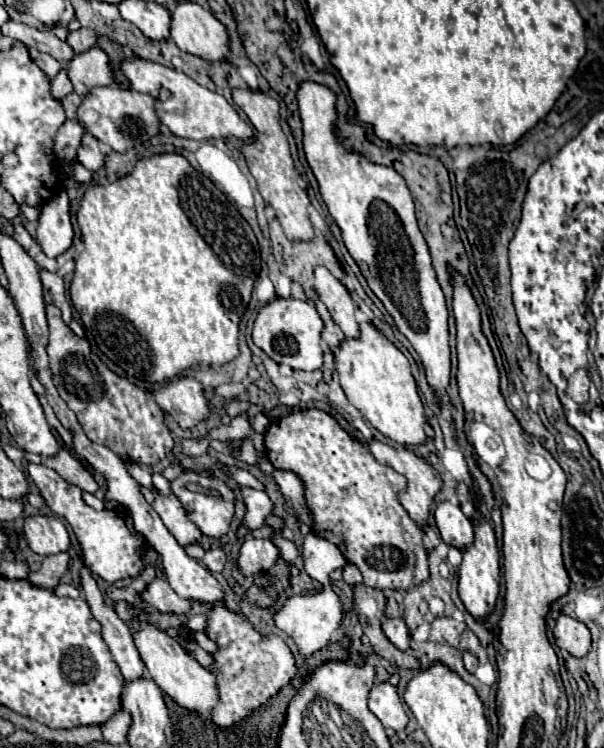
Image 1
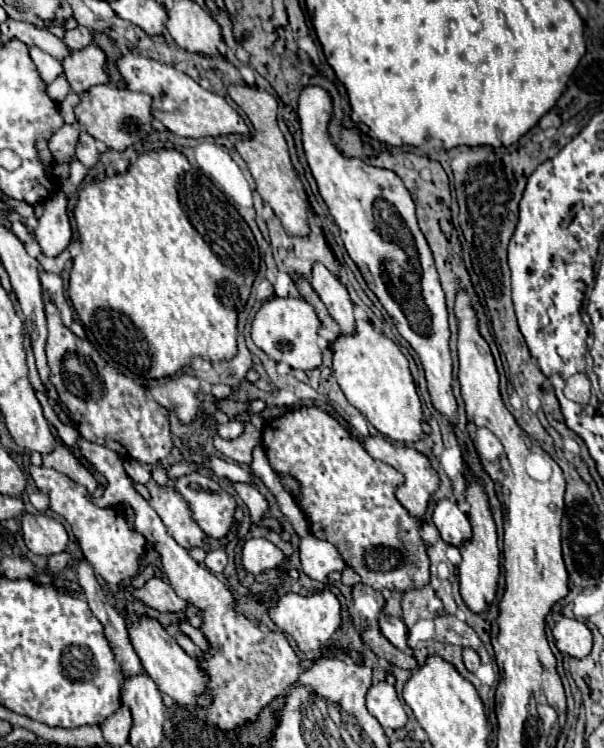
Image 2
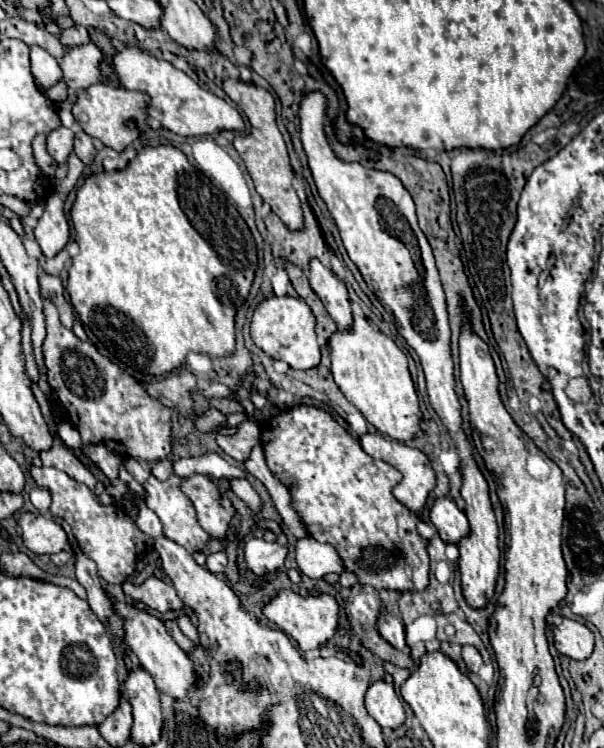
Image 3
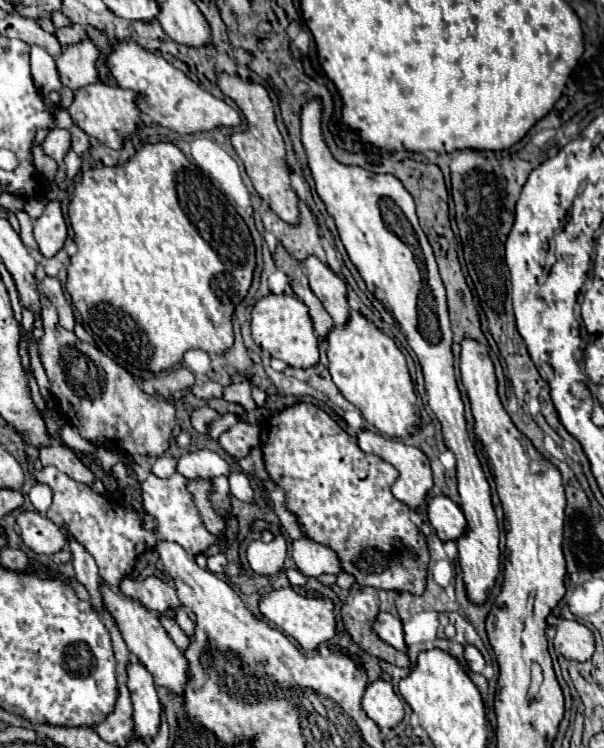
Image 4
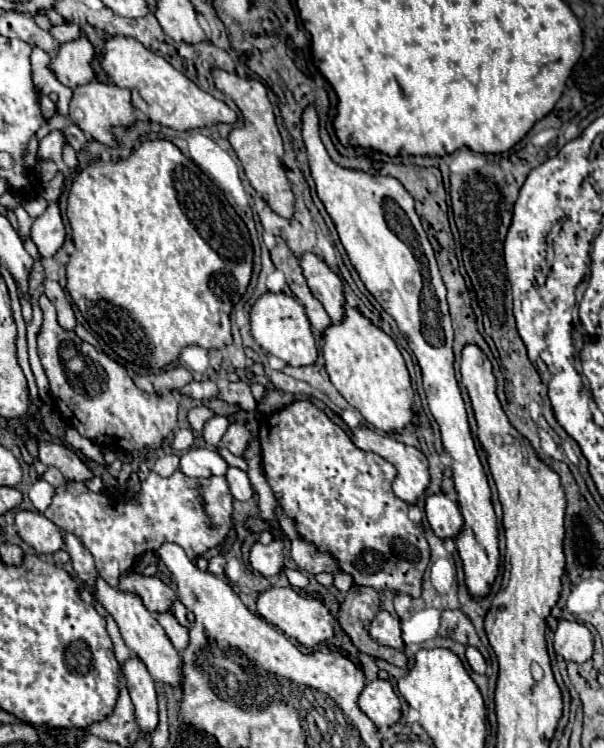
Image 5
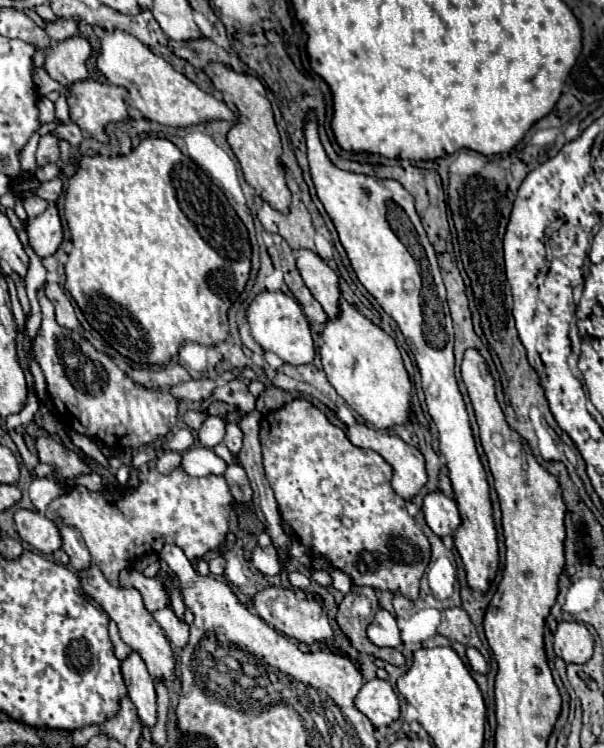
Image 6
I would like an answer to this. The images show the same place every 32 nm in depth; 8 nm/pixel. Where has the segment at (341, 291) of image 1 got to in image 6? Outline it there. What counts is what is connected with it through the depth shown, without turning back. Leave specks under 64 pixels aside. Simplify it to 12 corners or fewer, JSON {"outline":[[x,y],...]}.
{"outline":[[296,250],[296,266],[328,318],[340,298],[336,272],[318,254]]}

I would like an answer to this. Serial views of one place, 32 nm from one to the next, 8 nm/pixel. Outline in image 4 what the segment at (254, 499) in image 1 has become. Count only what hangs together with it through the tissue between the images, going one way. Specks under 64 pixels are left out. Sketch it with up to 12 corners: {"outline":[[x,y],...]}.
{"outline":[[242,470],[228,474],[230,492],[242,502],[256,500]]}

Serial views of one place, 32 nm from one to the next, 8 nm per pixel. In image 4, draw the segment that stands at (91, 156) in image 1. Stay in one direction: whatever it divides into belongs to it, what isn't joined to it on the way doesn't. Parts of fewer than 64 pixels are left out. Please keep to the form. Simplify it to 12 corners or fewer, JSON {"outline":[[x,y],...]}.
{"outline":[[74,124],[70,130],[72,150],[82,156],[90,138]]}

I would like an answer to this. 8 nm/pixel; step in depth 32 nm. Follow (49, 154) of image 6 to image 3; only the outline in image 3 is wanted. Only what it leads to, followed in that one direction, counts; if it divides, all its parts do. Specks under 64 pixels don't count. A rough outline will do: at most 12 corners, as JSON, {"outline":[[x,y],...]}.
{"outline":[[56,128],[46,138],[46,150],[58,164],[72,152],[74,132]]}

